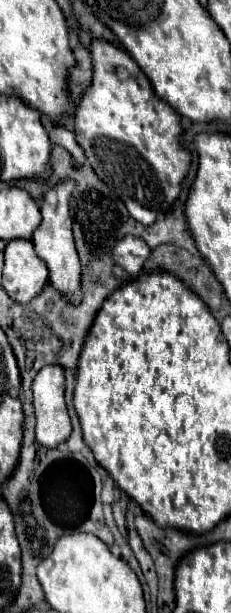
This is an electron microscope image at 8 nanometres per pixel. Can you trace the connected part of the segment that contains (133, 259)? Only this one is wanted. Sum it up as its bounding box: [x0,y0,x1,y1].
[110,236,150,276]

